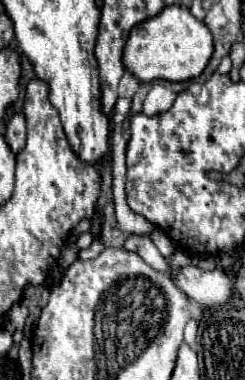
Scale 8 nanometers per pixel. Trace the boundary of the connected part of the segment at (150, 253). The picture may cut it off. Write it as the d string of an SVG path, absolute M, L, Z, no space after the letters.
M130 235L124 243L124 249L128 251L136 251L142 261L146 261L152 269L156 271L168 271L168 261L160 255L160 251L156 249L156 245L152 243L150 237L142 237L142 235Z

